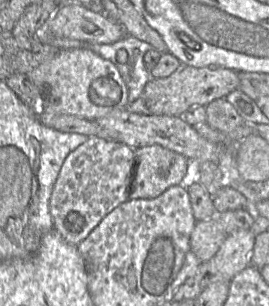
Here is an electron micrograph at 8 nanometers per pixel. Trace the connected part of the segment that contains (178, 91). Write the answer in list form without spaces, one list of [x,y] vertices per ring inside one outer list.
[[[182,66],[166,78],[151,78],[140,97],[152,115],[183,116],[192,106],[206,106],[213,100],[225,98],[239,87],[239,73],[222,67]]]

